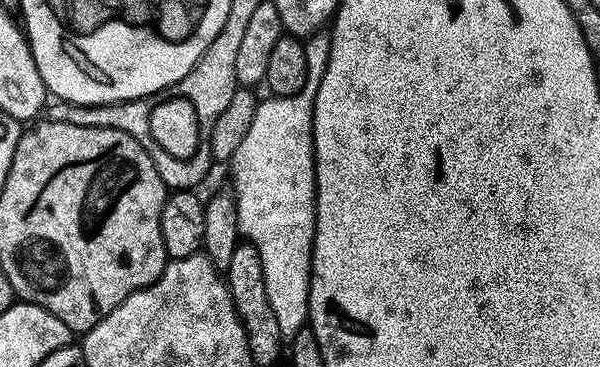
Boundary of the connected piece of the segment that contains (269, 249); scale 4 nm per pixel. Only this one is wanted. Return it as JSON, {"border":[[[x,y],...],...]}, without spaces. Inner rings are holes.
{"border":[[[325,32],[316,33],[305,42],[308,75],[304,87],[296,95],[259,100],[256,119],[240,142],[240,147],[228,162],[234,180],[232,192],[236,203],[239,234],[256,247],[264,267],[264,287],[268,287],[268,303],[276,314],[283,338],[289,339],[296,331],[307,328],[310,316],[310,264],[314,254],[314,96],[330,58],[330,38]]]}

